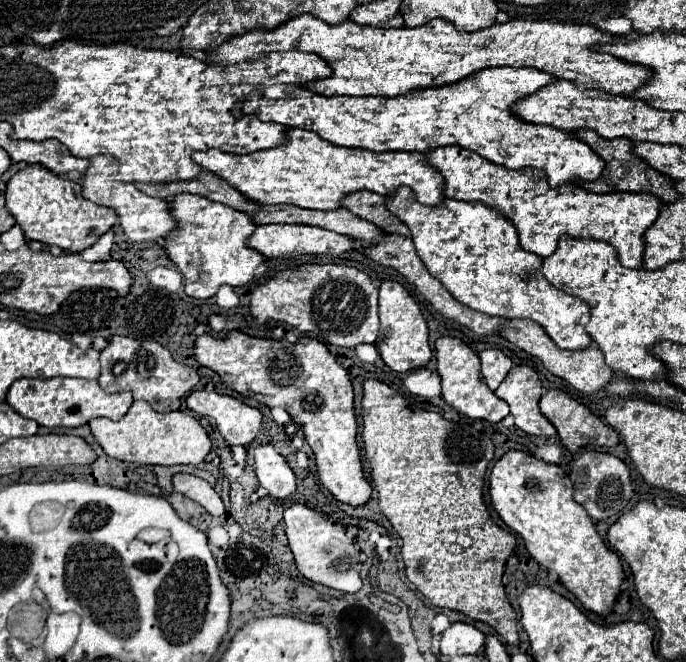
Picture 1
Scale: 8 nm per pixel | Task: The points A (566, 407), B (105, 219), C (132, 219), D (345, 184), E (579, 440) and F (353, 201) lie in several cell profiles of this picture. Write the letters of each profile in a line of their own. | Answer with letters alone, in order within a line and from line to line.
A E
B
C
D
F

